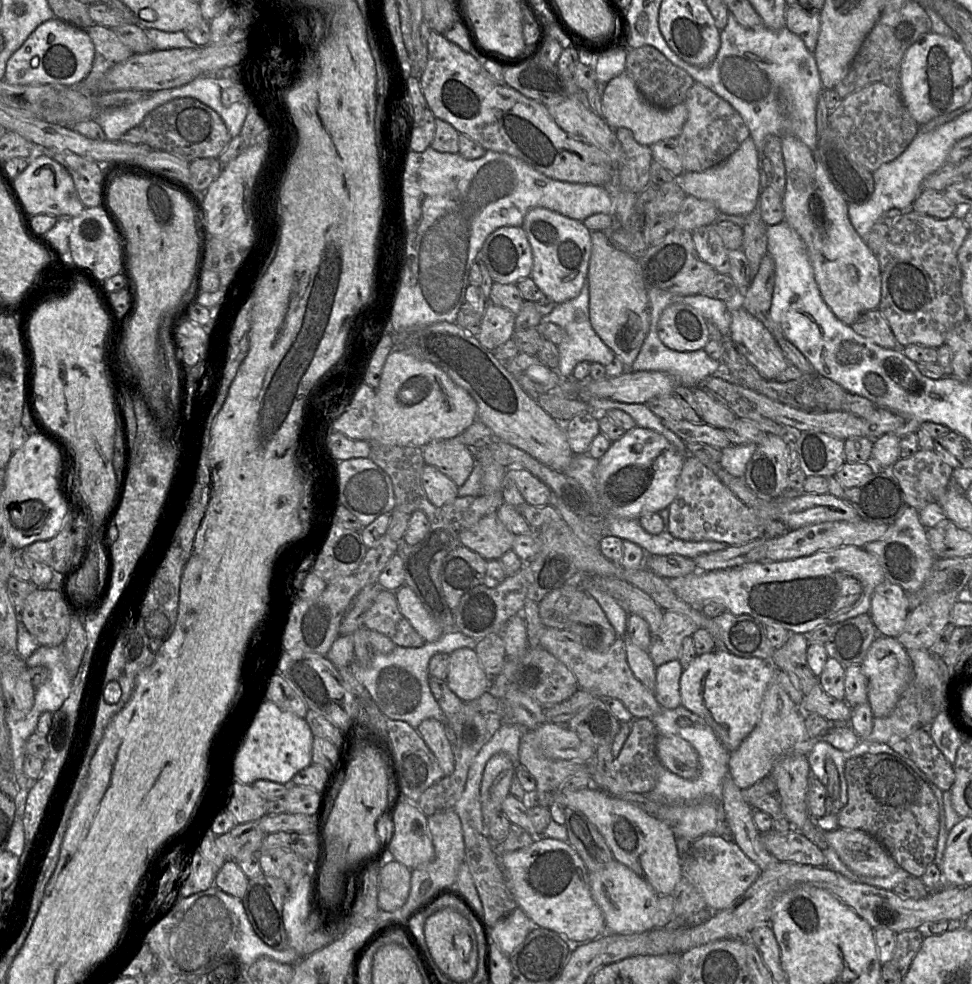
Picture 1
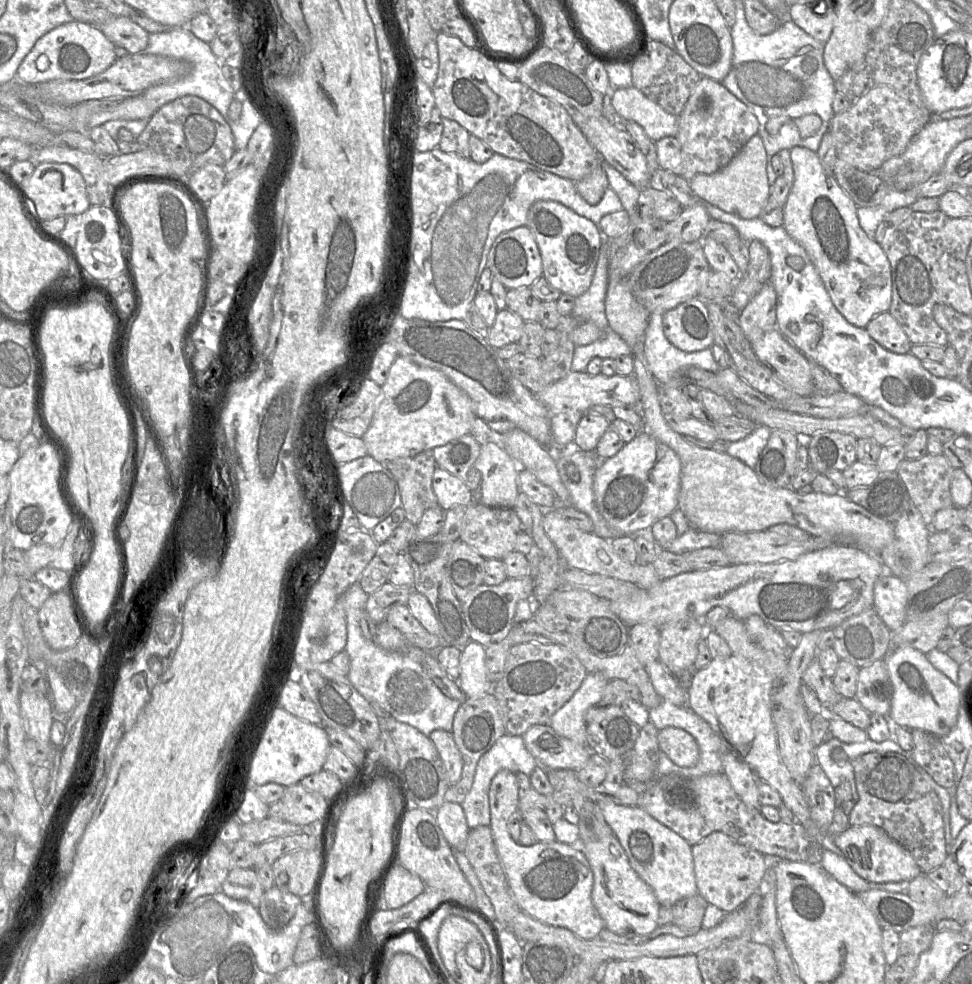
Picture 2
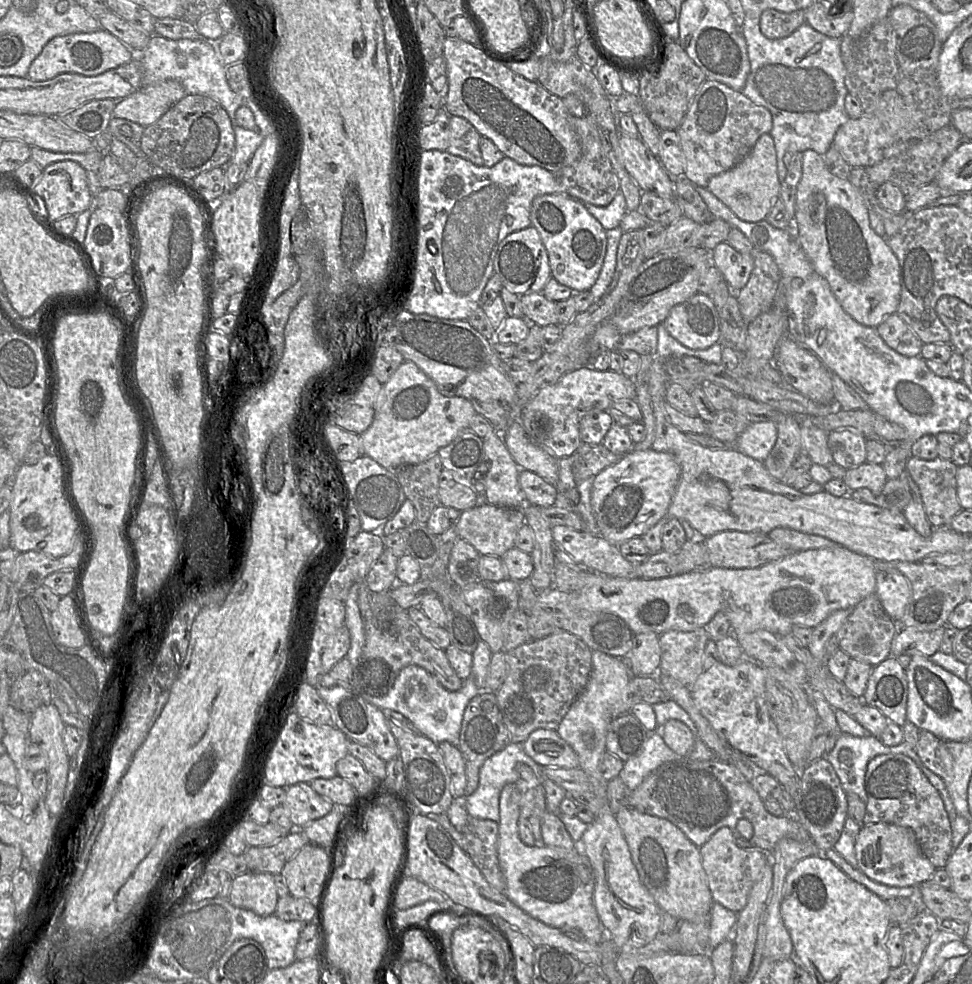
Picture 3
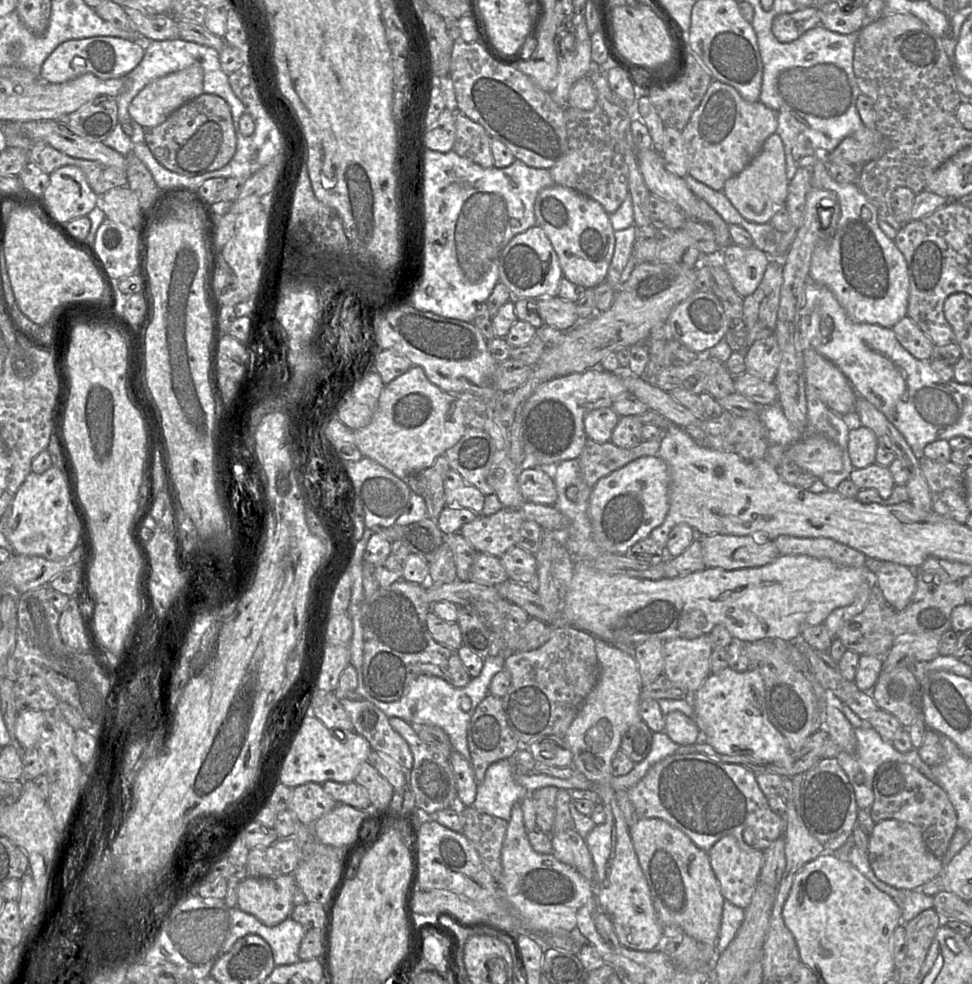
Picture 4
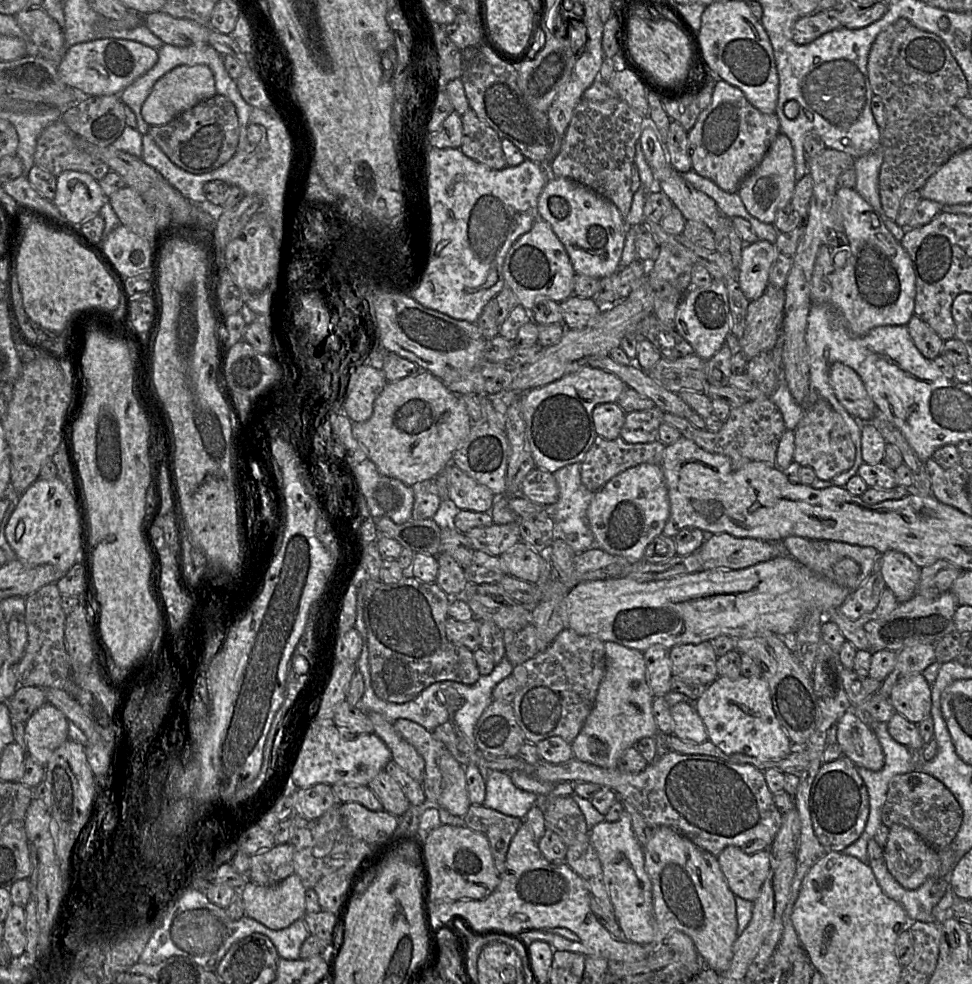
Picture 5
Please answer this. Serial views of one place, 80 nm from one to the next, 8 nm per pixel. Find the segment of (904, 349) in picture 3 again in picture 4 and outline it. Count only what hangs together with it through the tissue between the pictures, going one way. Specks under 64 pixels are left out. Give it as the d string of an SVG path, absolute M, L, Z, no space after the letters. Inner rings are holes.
M909 317L902 318L892 327L900 344L915 358L931 361L935 344Z

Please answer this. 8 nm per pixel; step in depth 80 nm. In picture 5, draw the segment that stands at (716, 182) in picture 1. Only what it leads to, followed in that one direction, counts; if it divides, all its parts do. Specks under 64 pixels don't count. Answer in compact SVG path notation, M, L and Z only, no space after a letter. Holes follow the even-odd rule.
M779 133L760 164L743 179L737 194L750 215L760 222L773 224L777 211L791 201L796 182L794 149L791 140L787 135Z

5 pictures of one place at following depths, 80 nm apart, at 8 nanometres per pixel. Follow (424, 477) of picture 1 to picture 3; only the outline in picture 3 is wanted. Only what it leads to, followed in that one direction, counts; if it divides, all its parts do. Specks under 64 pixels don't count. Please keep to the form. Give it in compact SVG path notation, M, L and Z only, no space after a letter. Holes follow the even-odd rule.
M444 468L439 476L438 493L442 506L451 507L460 512L477 505L477 492L469 487L456 472Z

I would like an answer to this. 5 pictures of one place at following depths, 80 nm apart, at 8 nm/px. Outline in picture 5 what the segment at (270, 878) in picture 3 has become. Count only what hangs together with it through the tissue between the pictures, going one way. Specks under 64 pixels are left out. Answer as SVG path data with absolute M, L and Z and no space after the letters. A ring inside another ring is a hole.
M295 873L271 886L262 886L250 881L240 890L245 915L255 919L272 930L289 927L293 922L302 919L306 911L306 887L300 876Z

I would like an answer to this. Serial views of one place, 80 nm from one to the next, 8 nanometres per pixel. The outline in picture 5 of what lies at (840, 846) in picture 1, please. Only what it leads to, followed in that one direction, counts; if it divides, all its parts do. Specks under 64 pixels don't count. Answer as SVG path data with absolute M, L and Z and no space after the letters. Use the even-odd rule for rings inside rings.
M897 824L888 829L883 848L885 864L904 888L914 890L937 874L940 867L938 852L919 834Z

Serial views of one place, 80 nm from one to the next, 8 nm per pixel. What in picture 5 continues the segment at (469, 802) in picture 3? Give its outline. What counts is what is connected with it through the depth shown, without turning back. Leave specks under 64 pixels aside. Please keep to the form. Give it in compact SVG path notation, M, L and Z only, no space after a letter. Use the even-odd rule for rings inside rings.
M491 770L486 773L486 795L483 806L504 815L525 818L538 800L532 792L518 788L510 774Z

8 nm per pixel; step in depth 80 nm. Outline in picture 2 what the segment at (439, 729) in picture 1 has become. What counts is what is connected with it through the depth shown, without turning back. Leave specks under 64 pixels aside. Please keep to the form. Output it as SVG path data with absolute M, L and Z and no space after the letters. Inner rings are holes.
M434 730L428 737L441 757L449 784L456 784L461 778L463 760L451 732Z

